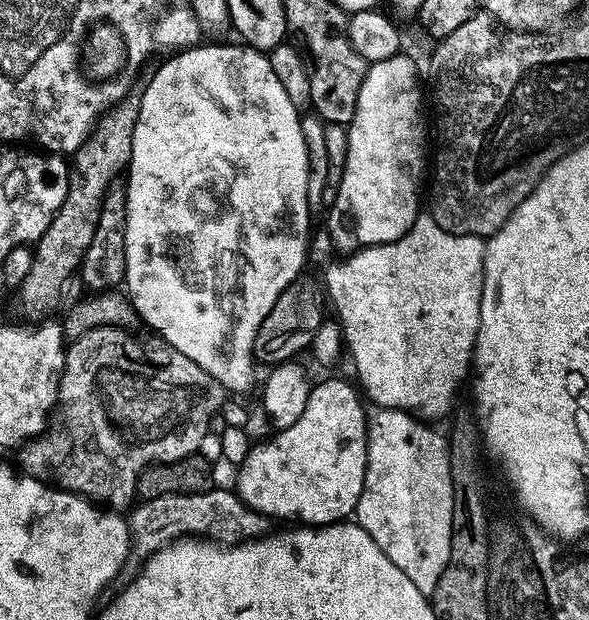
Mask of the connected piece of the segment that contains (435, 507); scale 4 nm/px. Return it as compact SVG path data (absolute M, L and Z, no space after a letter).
M374 408L366 420L366 471L364 488L360 492L356 521L372 536L382 554L416 584L421 594L433 595L436 584L450 559L454 531L454 485L450 471L450 451L445 437L433 430L433 425L419 420L405 410Z

